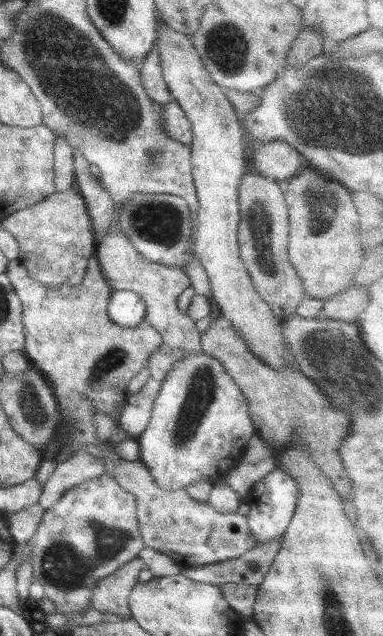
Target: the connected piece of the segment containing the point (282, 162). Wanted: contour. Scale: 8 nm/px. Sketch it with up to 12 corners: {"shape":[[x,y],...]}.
{"shape":[[285,141],[255,147],[250,165],[279,183],[310,163]]}

